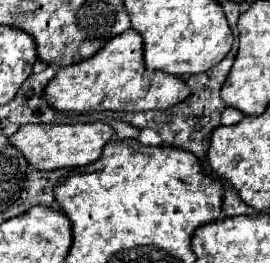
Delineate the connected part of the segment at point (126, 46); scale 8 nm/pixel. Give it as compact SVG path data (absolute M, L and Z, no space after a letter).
M128 29L126 33L114 37L112 41L108 41L104 45L104 49L100 49L94 57L78 63L78 65L70 65L70 69L60 69L54 79L46 85L42 99L56 111L64 111L64 113L92 113L92 111L128 111L128 113L136 113L136 111L166 111L178 103L182 103L186 97L190 95L188 85L174 75L168 73L152 73L146 71L144 67L144 59L142 59L142 37Z

